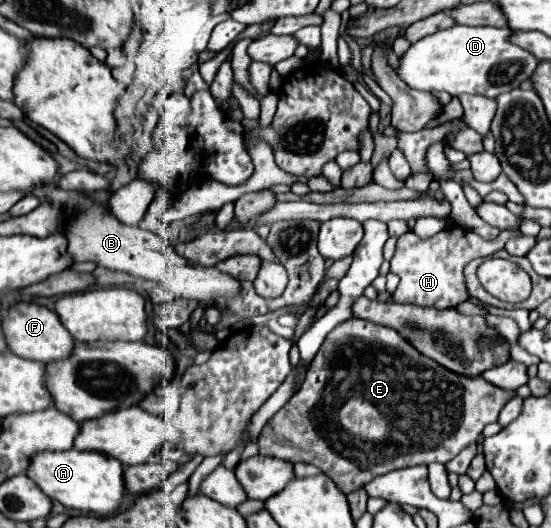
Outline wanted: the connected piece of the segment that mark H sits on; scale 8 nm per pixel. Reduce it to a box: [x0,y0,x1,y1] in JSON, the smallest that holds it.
[391,226,519,308]

